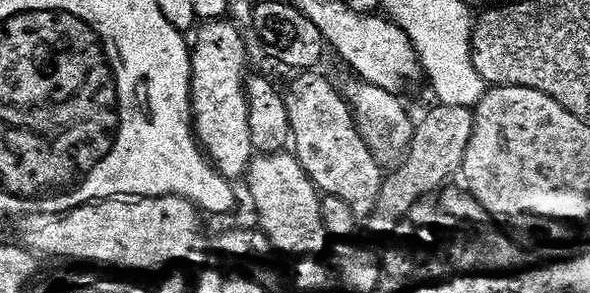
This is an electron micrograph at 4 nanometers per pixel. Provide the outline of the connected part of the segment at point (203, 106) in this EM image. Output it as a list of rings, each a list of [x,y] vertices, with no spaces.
[[[221,20],[219,22],[205,22],[199,27],[200,35],[196,38],[196,46],[191,51],[192,56],[192,120],[194,123],[194,133],[204,151],[208,155],[208,161],[215,166],[219,174],[229,180],[243,179],[248,172],[248,165],[252,163],[254,151],[252,148],[252,133],[250,132],[250,108],[248,107],[248,95],[246,93],[246,73],[244,74],[244,38],[241,27],[231,20]]]

